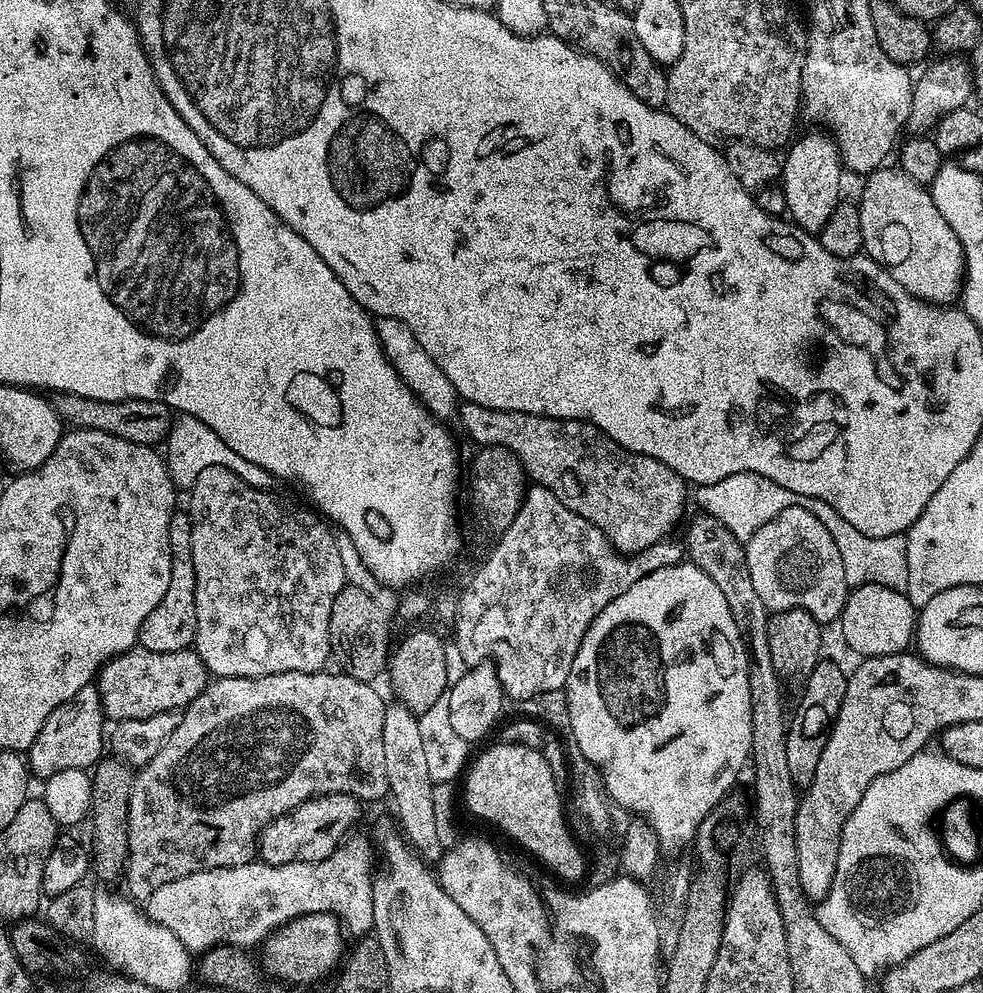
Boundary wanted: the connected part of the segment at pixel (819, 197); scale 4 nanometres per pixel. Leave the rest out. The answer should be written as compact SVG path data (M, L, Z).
M812 131L816 132L808 132L801 140L796 138L791 141L787 149L788 157L785 155L782 160L782 187L786 194L787 215L791 223L804 232L819 234L822 226L826 226L826 221L830 219L830 214L834 214L834 210L842 202L842 165L835 139L823 131Z

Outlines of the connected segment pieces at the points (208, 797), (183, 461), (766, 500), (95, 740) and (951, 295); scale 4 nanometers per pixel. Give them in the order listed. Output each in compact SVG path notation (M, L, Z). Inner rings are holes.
M283 672L265 676L222 676L213 679L204 687L202 694L194 698L183 709L178 730L166 738L166 746L150 758L150 762L136 772L134 794L130 794L130 814L128 815L128 862L126 865L127 895L136 902L146 902L158 886L174 882L186 874L201 872L207 868L229 868L253 863L258 856L260 832L274 818L294 810L302 802L315 796L325 796L331 792L341 792L355 796L361 802L380 800L389 795L386 778L386 758L382 758L382 726L386 700L375 692L367 680L355 680L347 674L326 674L318 672Z
M181 415L173 423L172 429L168 431L167 448L168 472L177 489L192 489L194 482L198 482L198 474L202 474L202 470L206 470L206 466L222 466L226 470L238 474L238 478L242 478L242 482L255 488L272 490L275 489L274 486L277 487L276 477L271 476L266 470L262 470L262 466L254 466L254 462L246 462L246 458L242 458L242 454L230 450L230 446L226 446L226 442L222 442L222 438L218 438L218 434L214 434L214 430L210 430L210 426L206 426L206 422L193 416Z
M739 472L730 474L730 478L722 478L722 482L702 484L695 489L696 500L707 515L718 518L726 530L741 542L746 542L754 533L766 526L787 508L805 508L830 530L830 538L834 538L834 546L838 546L838 554L842 554L842 570L846 570L846 582L852 588L863 584L890 586L901 590L908 587L908 567L906 566L907 535L887 536L886 538L870 538L862 534L862 530L854 530L834 506L822 502L818 498L810 498L802 494L794 494L794 490L786 490L786 486L778 486L778 482L770 482L770 478L762 478L762 474Z
M95 683L82 686L74 698L62 702L46 718L46 726L38 730L38 738L26 749L26 763L33 777L40 776L41 781L50 779L58 770L74 770L75 768L91 769L106 752L106 717L100 689Z
M881 166L874 172L867 173L864 193L858 199L860 217L862 218L862 242L864 252L879 262L886 271L917 300L925 300L928 304L952 306L957 303L964 283L964 251L962 242L958 242L958 234L950 230L950 224L934 206L931 191L925 185L914 182L899 167Z

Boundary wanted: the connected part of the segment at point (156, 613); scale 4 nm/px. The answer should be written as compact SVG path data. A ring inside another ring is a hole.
M178 510L170 518L170 554L172 565L170 566L170 583L166 586L166 594L162 594L162 602L146 614L146 622L142 622L139 647L155 652L173 652L183 648L192 648L196 643L196 631L198 630L198 610L196 609L196 575L194 574L194 554L192 553L192 518L187 511Z

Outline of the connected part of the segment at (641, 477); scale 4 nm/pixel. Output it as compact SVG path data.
M467 402L458 408L458 424L476 443L476 446L497 444L509 448L520 460L521 466L529 477L532 476L537 485L549 488L568 510L574 510L586 522L598 526L602 534L620 554L642 554L659 540L665 539L668 532L684 516L684 488L686 482L666 462L658 462L658 458L650 458L646 454L638 454L626 450L618 442L614 442L600 428L583 420L555 420L549 416L535 416L521 412L494 410L486 406L478 406Z

